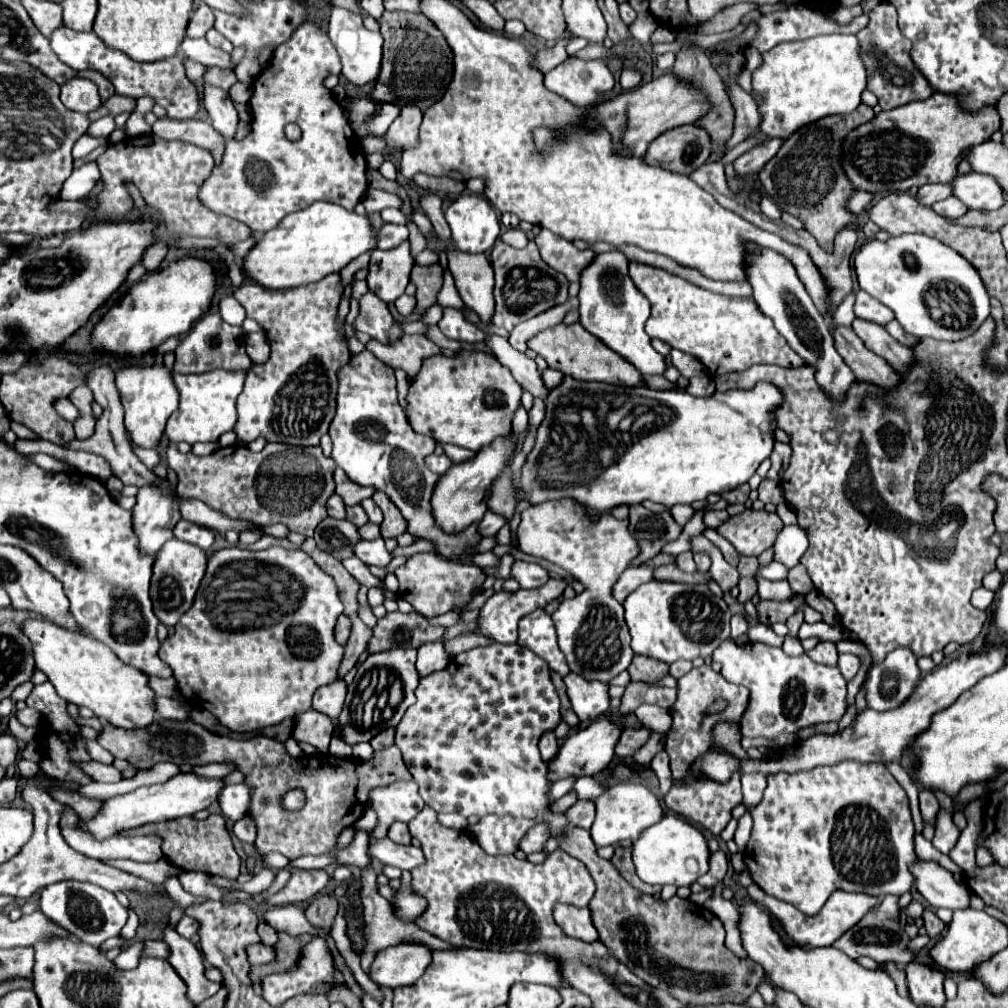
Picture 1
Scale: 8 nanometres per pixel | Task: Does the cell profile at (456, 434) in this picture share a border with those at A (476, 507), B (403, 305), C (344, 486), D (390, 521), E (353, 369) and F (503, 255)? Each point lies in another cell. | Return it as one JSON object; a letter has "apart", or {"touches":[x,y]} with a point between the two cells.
{"A":{"touches":[492,442]},"B":"apart","C":"apart","D":"apart","E":{"touches":[417,432]},"F":"apart"}

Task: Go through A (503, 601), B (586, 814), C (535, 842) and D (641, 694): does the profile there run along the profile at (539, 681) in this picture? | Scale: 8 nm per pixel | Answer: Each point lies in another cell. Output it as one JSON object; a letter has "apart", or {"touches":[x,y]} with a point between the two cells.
{"A":{"touches":[504,643]},"B":{"touches":[568,819]},"C":{"touches":[549,826]},"D":"apart"}

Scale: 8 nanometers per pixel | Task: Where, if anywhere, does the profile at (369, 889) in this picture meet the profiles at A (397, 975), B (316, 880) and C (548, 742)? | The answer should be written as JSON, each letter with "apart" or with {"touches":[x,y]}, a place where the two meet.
{"A":{"touches":[395,944]},"B":"apart","C":"apart"}

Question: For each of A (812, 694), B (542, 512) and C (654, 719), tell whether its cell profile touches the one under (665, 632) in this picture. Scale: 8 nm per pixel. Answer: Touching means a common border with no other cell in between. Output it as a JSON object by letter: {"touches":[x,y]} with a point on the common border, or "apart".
{"A":{"touches":[718,645]},"B":{"touches":[628,629]},"C":"apart"}

